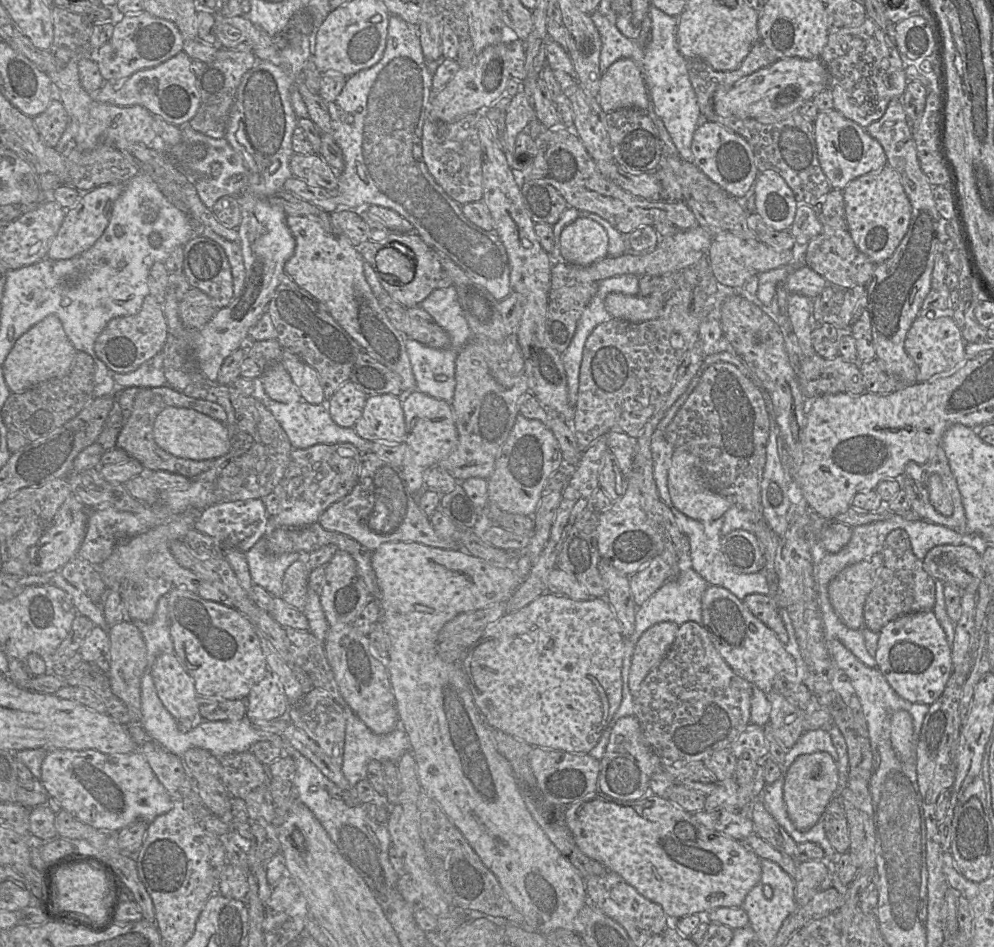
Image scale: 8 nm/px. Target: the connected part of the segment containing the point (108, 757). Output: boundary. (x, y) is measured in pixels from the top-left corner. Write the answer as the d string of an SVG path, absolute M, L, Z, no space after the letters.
M94 749L50 750L41 766L40 782L63 810L95 829L119 831L136 820L149 823L173 807L173 799L139 749L119 754Z

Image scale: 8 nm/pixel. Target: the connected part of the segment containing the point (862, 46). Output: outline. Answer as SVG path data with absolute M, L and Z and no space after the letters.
M871 18L857 27L830 30L820 55L828 72L828 88L833 98L833 109L863 128L879 120L894 98L900 98L908 80L905 62L891 38Z

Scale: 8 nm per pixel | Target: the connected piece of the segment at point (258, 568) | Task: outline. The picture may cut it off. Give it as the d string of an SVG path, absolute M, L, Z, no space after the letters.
M262 537L246 554L249 572L254 584L263 587L273 597L282 597L283 577L287 568L301 559L307 564L309 553L290 552L275 555Z

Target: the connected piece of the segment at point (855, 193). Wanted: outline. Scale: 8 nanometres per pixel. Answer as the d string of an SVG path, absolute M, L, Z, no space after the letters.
M886 165L877 172L870 172L850 181L842 190L845 219L856 247L876 265L888 260L905 236L911 218L911 205L896 170Z

